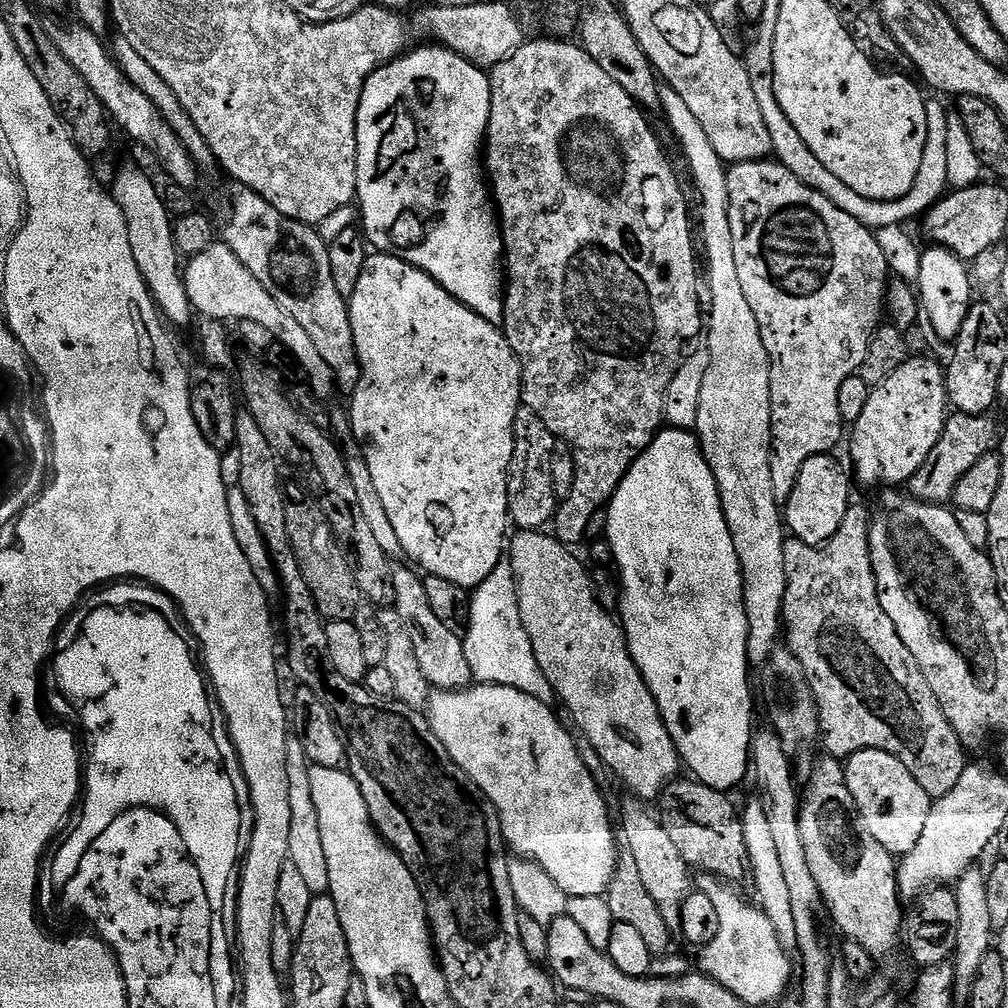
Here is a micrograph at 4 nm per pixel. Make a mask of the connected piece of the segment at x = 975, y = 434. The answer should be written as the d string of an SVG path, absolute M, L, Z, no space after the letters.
M966 412L949 415L938 442L927 455L926 462L907 481L909 493L928 503L944 504L951 501L953 490L956 489L962 475L978 462L978 458L987 455L997 443L996 424L992 418L988 414L971 416Z

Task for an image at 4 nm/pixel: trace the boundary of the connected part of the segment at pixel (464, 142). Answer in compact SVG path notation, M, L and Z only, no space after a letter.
M446 46L436 48L416 48L405 51L394 60L383 64L366 81L359 100L358 122L356 123L356 204L362 231L367 243L375 250L394 253L408 264L420 268L430 278L434 278L450 293L458 298L468 308L473 308L479 316L486 318L486 322L497 326L504 322L504 298L502 295L502 268L504 260L504 238L498 219L497 209L494 207L493 197L490 195L489 185L486 183L486 172L482 167L482 149L486 144L488 123L490 122L490 102L492 101L492 82L489 73L471 64L457 52L452 52Z

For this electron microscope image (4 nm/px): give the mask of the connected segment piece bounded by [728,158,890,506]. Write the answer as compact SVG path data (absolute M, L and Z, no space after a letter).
M775 159L750 160L744 161L741 164L731 165L728 169L728 185L730 186L730 234L734 234L734 262L738 265L738 279L742 281L742 294L746 294L746 302L750 302L750 310L754 310L754 318L758 318L758 326L762 334L762 342L766 346L766 354L772 359L772 385L770 386L770 402L772 403L772 461L770 462L770 482L774 486L774 498L776 499L776 503L784 506L787 505L790 494L794 490L794 482L798 482L798 474L802 474L802 466L806 466L808 459L811 456L831 453L833 451L832 447L834 447L843 436L845 439L846 425L842 414L838 410L838 390L846 378L857 375L859 368L864 364L866 350L870 346L870 338L874 334L874 330L880 327L882 323L882 317L880 317L880 315L884 316L886 312L885 296L890 283L890 271L886 257L882 254L882 249L878 246L878 242L876 241L875 231L861 224L857 218L852 218L849 214L846 214L845 211L838 209L837 206L834 206L834 204L830 202L829 198L823 197L817 190L812 190L809 186L803 185L790 170L786 170L786 166L782 166Z

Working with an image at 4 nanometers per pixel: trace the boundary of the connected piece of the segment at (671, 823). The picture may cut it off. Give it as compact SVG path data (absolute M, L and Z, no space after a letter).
M695 778L687 779L672 780L658 797L658 819L670 834L670 842L674 842L689 869L701 868L704 874L724 882L747 881L750 865L741 809L732 805L729 793L714 790Z

